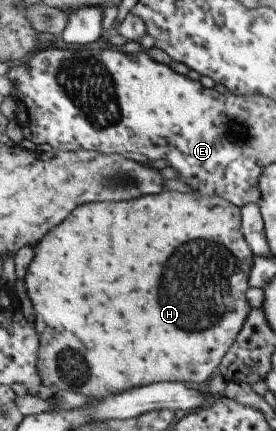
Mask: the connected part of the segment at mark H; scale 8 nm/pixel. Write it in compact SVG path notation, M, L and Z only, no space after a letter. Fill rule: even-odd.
M164 191L126 202L86 203L77 206L65 221L55 226L33 249L35 257L29 266L24 287L33 306L34 326L41 339L37 362L39 375L42 386L49 388L53 394L58 391L76 391L91 397L110 397L161 382L187 383L204 388L218 373L222 359L237 341L251 311L246 291L251 287L249 278L255 254L243 233L241 208L218 195L209 197L198 192ZM114 228L130 236L108 236L110 230L114 232Z

